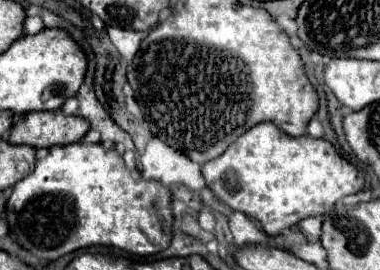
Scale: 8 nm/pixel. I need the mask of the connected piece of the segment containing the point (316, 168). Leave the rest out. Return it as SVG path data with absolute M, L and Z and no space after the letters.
M259 123L251 127L235 143L231 143L231 147L227 147L223 155L203 163L201 173L207 187L215 193L219 201L229 205L233 211L241 211L249 219L259 221L263 231L271 237L279 235L285 227L297 225L305 217L323 215L345 195L353 195L363 189L363 175L351 163L347 163L329 141L311 139L307 135L289 137L273 123Z

